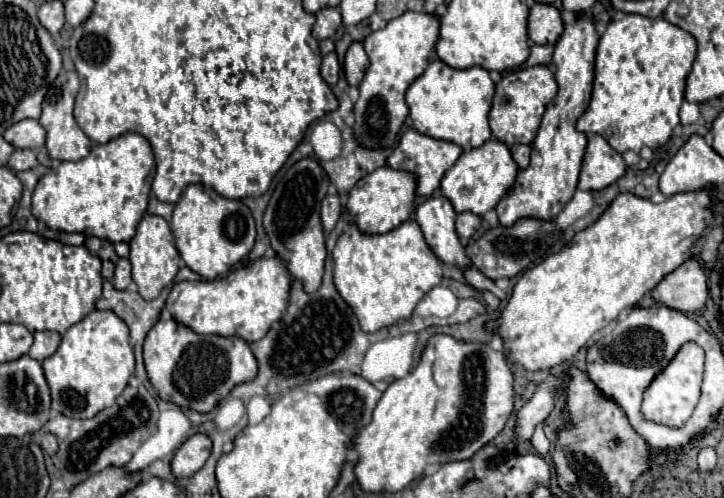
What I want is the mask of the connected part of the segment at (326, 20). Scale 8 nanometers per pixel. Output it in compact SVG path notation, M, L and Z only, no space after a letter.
M327 7L327 9L321 9L317 13L317 21L313 25L313 37L315 39L329 39L335 35L337 27L341 25L341 13L339 9L335 7Z

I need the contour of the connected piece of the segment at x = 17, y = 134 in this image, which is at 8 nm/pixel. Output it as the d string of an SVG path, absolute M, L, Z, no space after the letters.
M23 119L11 125L3 135L13 147L21 149L35 149L45 145L45 129L35 119Z

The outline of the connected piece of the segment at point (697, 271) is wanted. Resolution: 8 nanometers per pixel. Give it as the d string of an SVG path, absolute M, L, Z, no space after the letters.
M695 259L671 271L651 291L653 299L679 313L693 313L705 305L707 277Z

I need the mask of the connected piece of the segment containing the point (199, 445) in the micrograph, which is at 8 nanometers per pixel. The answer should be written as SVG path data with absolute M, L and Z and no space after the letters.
M205 433L191 435L175 453L171 469L175 477L191 477L195 471L199 471L211 453L211 439Z

